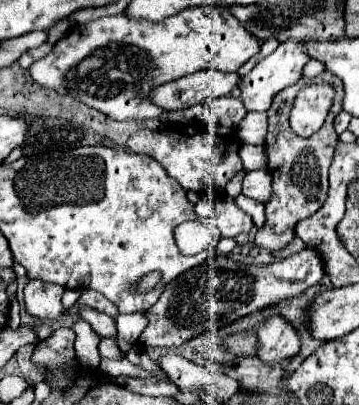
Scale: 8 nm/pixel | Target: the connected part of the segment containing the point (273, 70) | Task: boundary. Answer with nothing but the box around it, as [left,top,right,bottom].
[241,39,309,111]

